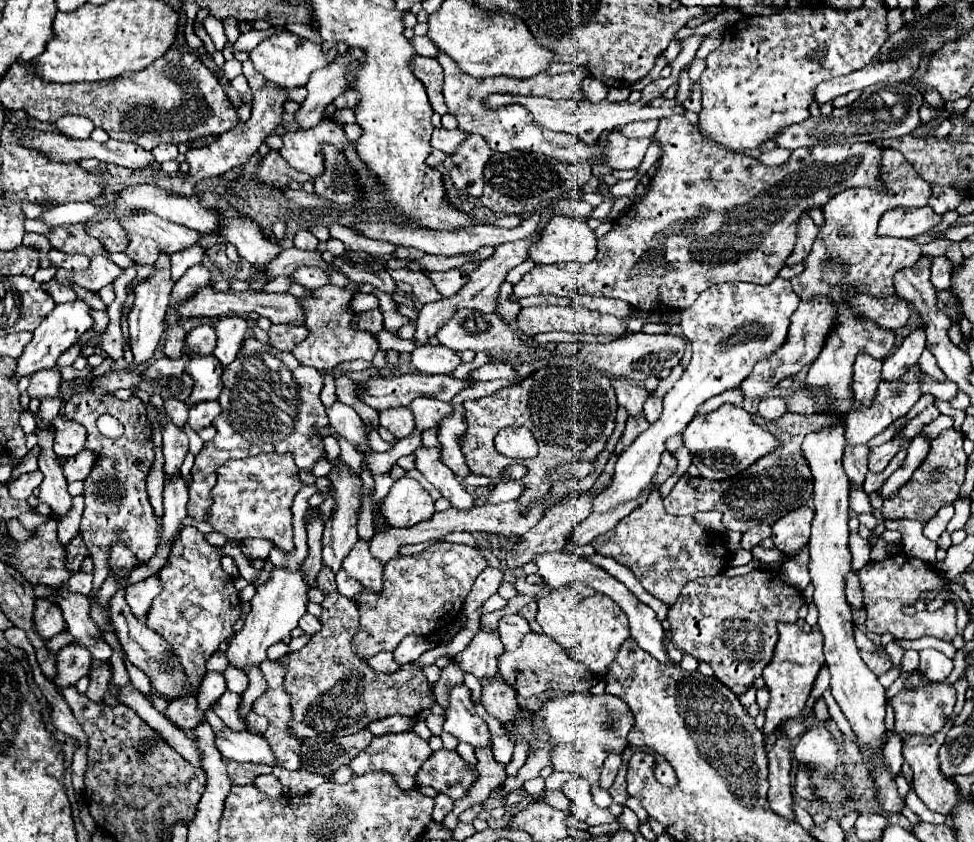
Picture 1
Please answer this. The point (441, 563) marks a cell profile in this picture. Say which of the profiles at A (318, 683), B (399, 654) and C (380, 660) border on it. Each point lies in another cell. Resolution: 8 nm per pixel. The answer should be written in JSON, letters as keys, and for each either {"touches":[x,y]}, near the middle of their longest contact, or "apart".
{"A":{"touches":[356,632]},"B":{"touches":[409,635]},"C":{"touches":[378,652]}}

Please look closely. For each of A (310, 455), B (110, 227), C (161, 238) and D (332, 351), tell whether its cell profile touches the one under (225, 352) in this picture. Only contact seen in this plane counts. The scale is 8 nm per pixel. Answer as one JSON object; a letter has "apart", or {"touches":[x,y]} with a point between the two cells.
{"A":{"touches":[237,353]},"B":"apart","C":"apart","D":"apart"}

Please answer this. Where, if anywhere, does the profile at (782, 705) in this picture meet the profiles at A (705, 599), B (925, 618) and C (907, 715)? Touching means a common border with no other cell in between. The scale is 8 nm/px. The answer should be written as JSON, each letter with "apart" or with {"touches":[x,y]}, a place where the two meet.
{"A":{"touches":[775,643]},"B":"apart","C":"apart"}

